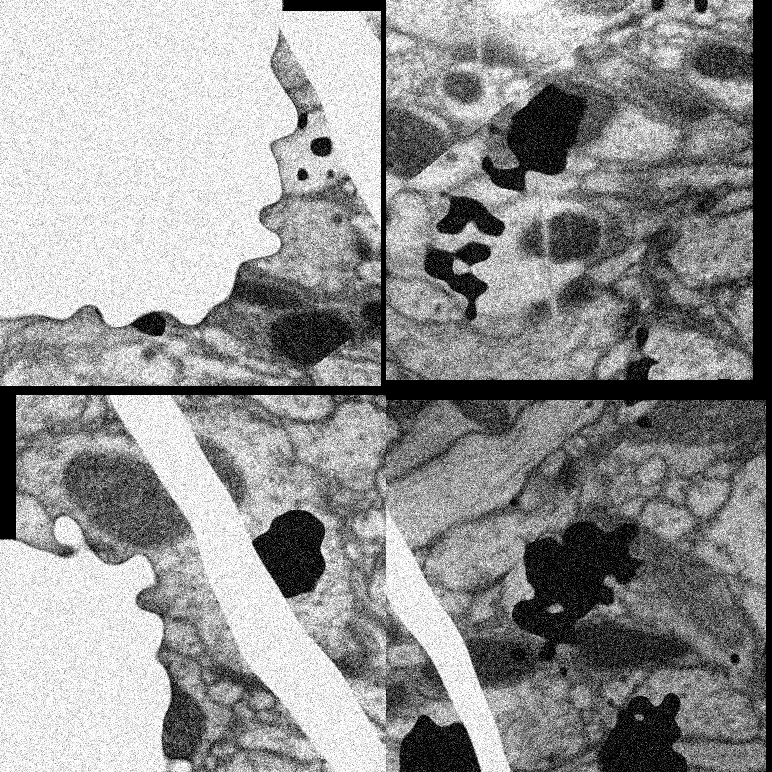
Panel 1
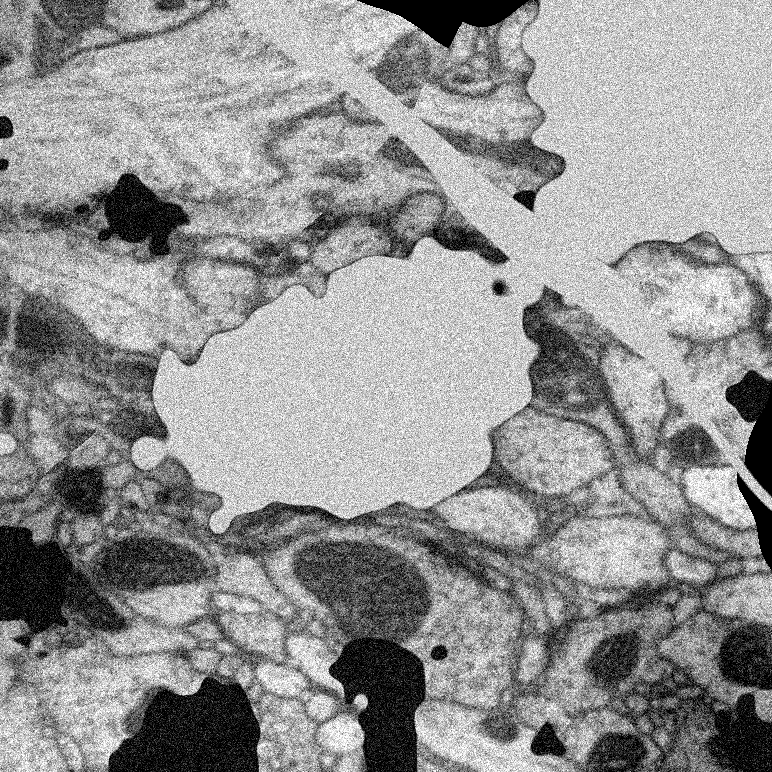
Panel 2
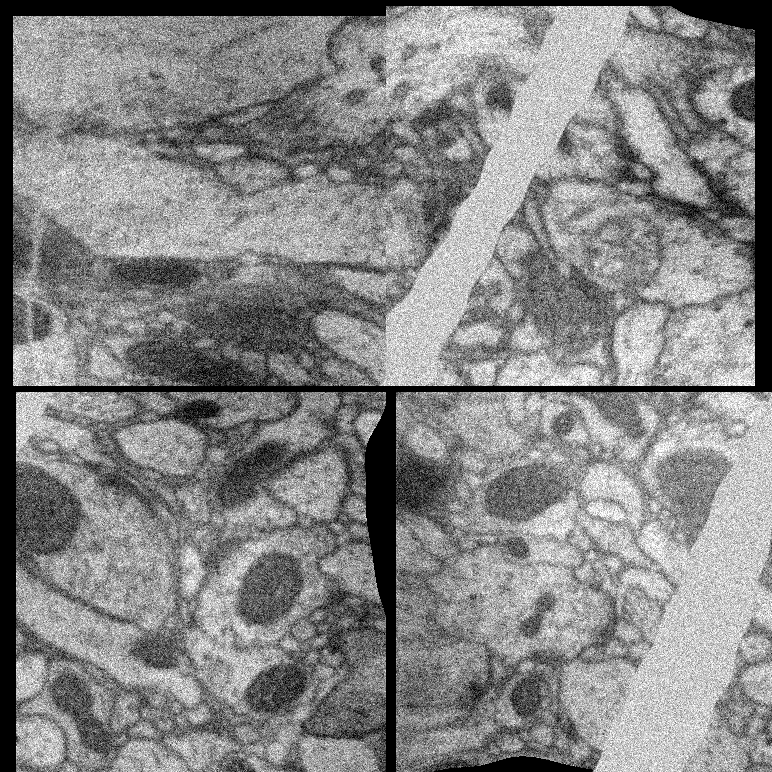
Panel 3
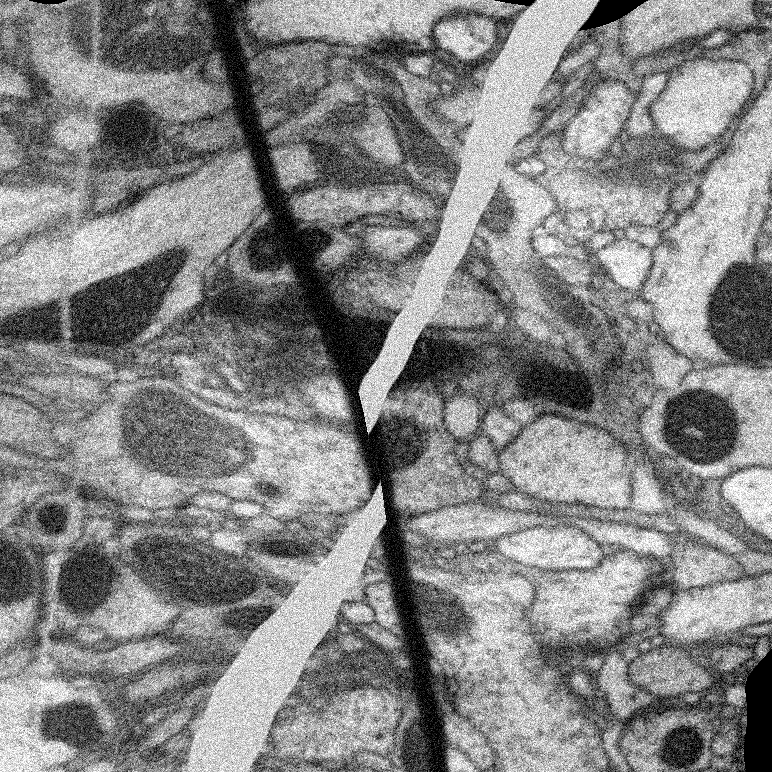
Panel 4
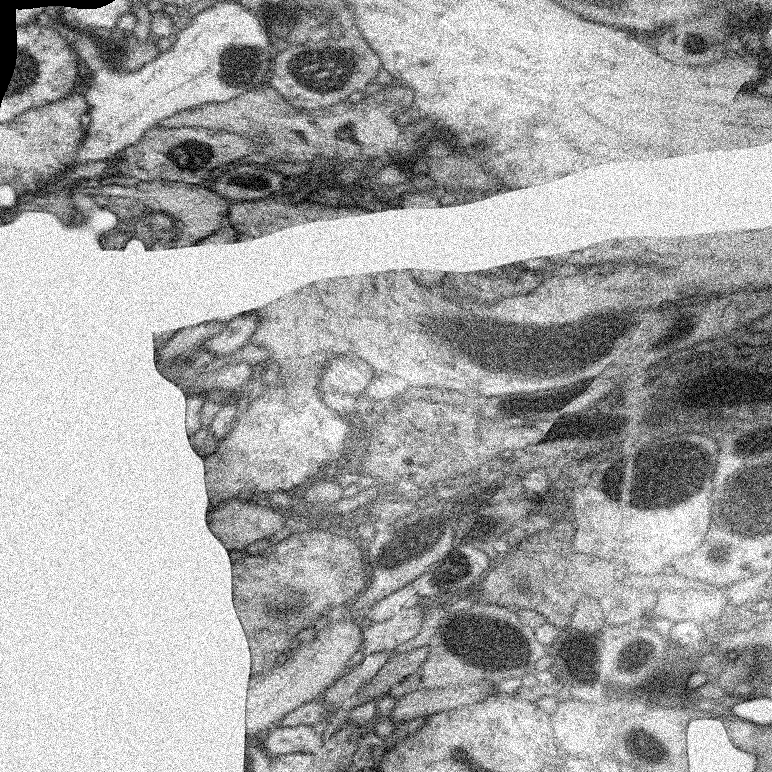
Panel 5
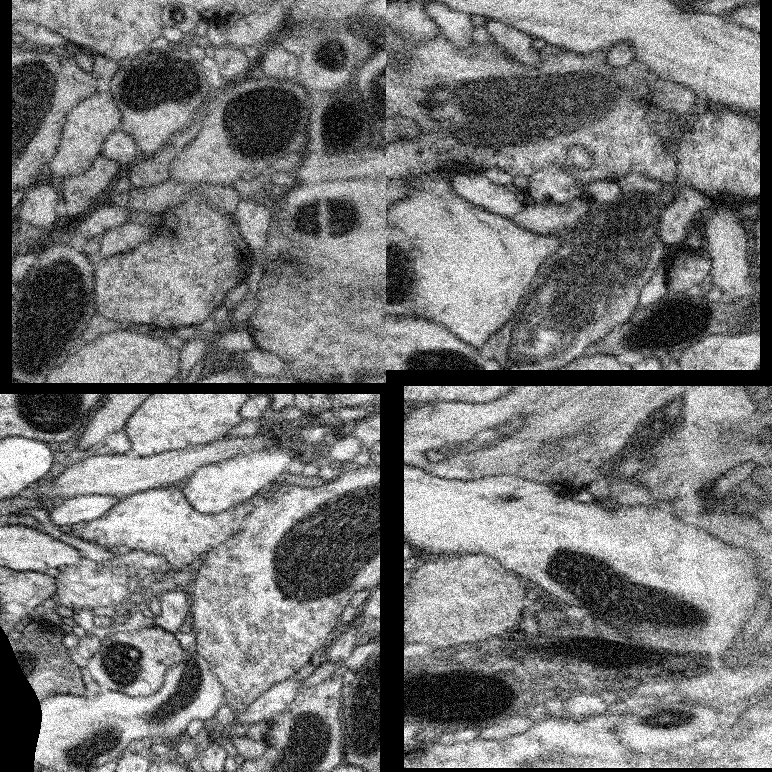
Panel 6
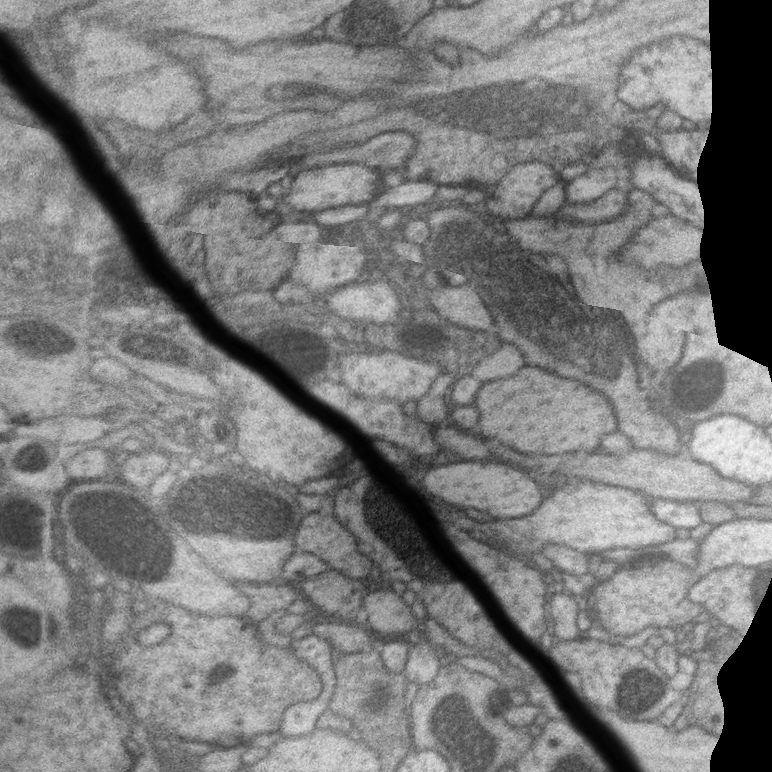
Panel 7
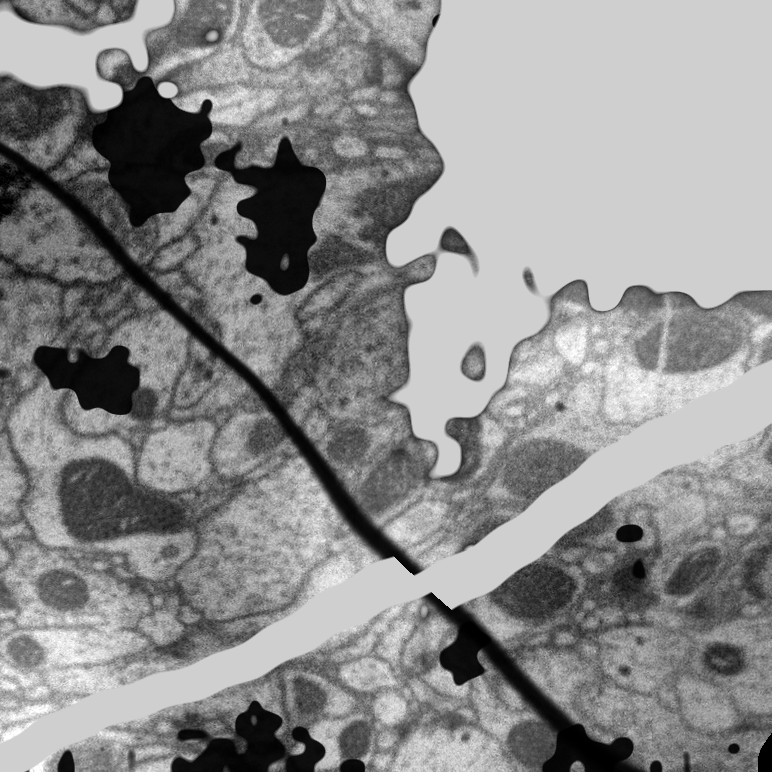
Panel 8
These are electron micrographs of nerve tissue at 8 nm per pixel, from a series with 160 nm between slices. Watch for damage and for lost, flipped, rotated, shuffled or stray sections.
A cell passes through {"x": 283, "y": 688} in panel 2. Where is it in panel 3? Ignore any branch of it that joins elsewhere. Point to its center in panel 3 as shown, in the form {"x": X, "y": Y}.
{"x": 657, "y": 587}

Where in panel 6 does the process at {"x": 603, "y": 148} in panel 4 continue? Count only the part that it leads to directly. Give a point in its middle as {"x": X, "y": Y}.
{"x": 515, "y": 46}

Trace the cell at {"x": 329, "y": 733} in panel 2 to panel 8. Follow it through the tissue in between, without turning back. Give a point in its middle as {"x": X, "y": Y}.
{"x": 390, "y": 708}

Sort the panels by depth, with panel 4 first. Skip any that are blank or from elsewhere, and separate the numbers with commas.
4, 1, 6, 7, 2, 3, 5, 8

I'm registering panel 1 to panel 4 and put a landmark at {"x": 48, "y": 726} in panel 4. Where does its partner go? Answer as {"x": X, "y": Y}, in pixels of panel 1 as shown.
{"x": 560, "y": 250}

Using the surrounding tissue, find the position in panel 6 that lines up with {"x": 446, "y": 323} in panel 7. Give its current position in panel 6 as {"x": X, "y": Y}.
{"x": 671, "y": 312}

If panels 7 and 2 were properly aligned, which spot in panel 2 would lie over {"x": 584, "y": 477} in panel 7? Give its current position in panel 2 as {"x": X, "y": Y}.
{"x": 580, "y": 513}

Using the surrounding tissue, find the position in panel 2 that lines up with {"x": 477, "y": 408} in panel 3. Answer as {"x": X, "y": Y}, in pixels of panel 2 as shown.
{"x": 76, "y": 484}

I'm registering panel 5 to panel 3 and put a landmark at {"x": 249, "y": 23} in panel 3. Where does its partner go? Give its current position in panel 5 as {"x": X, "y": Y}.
{"x": 507, "y": 77}

